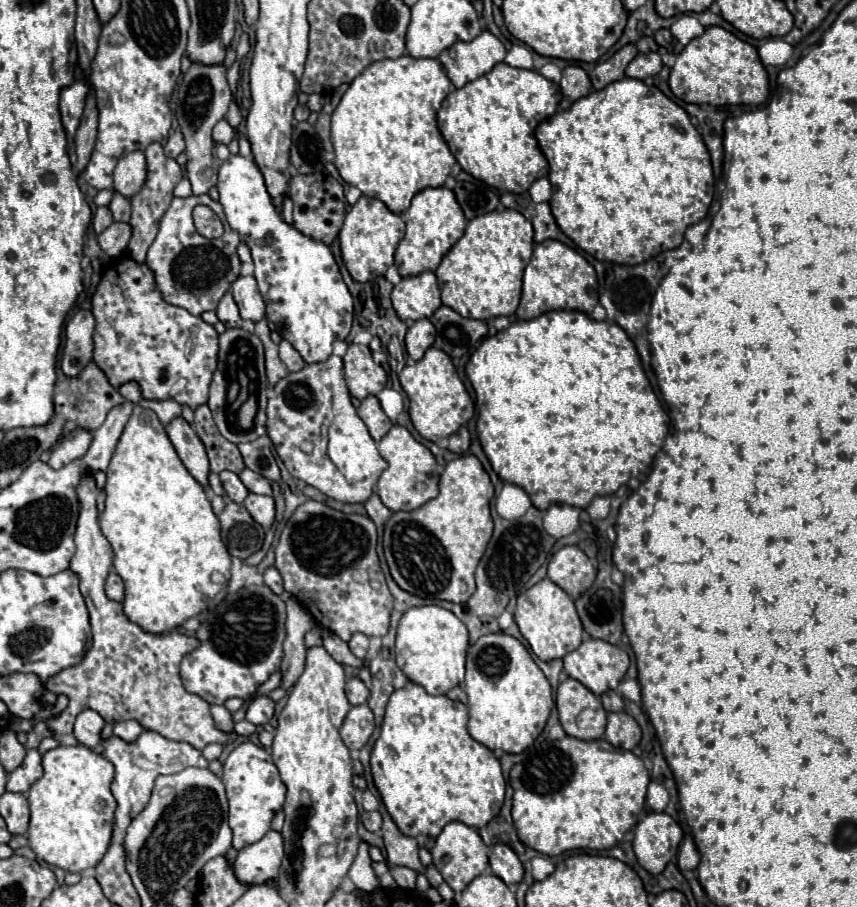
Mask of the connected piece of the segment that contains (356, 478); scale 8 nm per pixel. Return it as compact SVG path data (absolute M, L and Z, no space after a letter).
M330 355L322 363L304 365L300 371L288 373L284 379L280 379L272 389L272 397L268 399L266 415L268 415L266 433L272 439L278 457L282 459L282 463L286 465L292 477L320 489L324 495L342 503L366 503L368 501L368 497L372 495L376 487L380 473L388 467L388 463L378 453L374 439L370 437L366 425L362 423L362 419L358 417L352 405L352 397L344 383L340 357Z

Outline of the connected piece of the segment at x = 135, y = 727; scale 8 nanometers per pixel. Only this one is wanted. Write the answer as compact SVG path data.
M128 719L128 721L120 721L114 725L114 733L118 737L124 737L124 741L134 741L140 733L142 733L142 725L134 719Z

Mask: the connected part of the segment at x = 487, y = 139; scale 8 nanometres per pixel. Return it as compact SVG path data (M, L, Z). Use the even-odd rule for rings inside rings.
M498 63L494 65L492 71L488 71L486 75L478 77L476 81L460 89L454 89L442 101L442 107L438 111L438 127L452 155L456 157L456 161L466 173L496 189L504 189L510 193L524 193L536 179L548 175L548 161L538 147L534 131L536 131L536 125L544 121L544 117L556 113L560 99L562 99L560 85L544 79L538 71L516 69L516 67L510 67L508 63Z

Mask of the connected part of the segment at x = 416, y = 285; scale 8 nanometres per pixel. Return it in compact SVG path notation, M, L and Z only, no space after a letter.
M434 271L402 277L402 281L392 289L392 305L398 317L404 321L430 317L442 305Z

